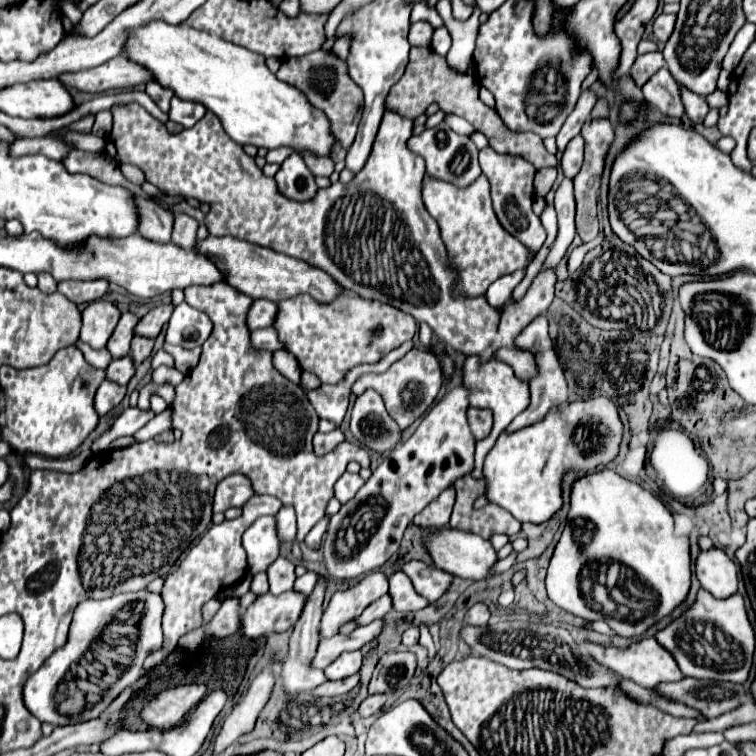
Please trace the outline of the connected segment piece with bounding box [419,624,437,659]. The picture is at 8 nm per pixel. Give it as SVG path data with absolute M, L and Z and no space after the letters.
M422 624L419 626L420 629L420 639L419 644L421 646L427 646L428 654L430 659L433 659L436 656L437 650L433 643L432 636L429 632L428 626Z

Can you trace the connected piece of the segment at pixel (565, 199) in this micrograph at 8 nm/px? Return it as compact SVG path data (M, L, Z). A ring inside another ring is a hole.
M565 180L555 192L555 210L559 220L559 232L543 264L543 270L555 268L559 264L559 260L565 256L575 236L575 198L573 198L573 184L569 180Z

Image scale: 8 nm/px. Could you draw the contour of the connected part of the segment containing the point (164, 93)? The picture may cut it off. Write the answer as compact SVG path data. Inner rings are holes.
M147 82L147 90L145 90L151 100L163 110L163 112L169 112L169 102L173 98L173 92L167 90L167 88L161 88L159 84L153 84L153 82Z

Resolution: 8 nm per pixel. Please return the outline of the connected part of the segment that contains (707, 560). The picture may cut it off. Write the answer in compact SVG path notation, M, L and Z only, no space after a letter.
M719 548L701 550L695 562L695 576L715 598L727 598L737 592L737 568L733 560Z

